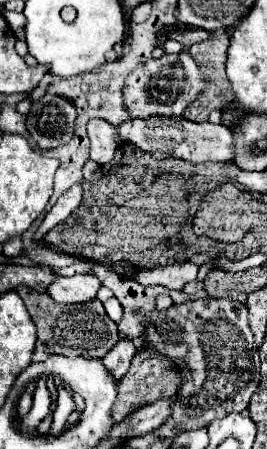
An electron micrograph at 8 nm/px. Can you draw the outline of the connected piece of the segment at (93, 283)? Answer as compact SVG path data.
M88 273L88 275L74 275L74 277L56 277L56 281L48 285L48 295L58 303L84 303L96 297L98 289L100 289L98 277Z

